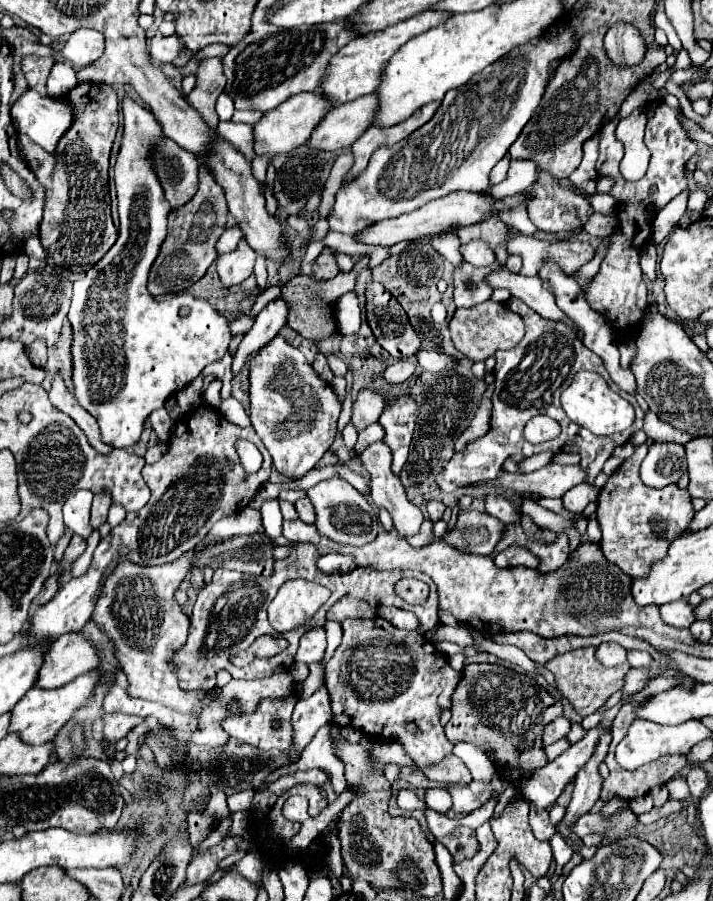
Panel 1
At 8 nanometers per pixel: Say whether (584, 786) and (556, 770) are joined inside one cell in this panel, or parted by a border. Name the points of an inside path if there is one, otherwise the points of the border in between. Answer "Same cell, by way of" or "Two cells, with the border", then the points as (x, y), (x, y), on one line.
Two cells, with the border (573, 781), (577, 773), (590, 761), (594, 748), (597, 748), (598, 738), (601, 738), (604, 732)

